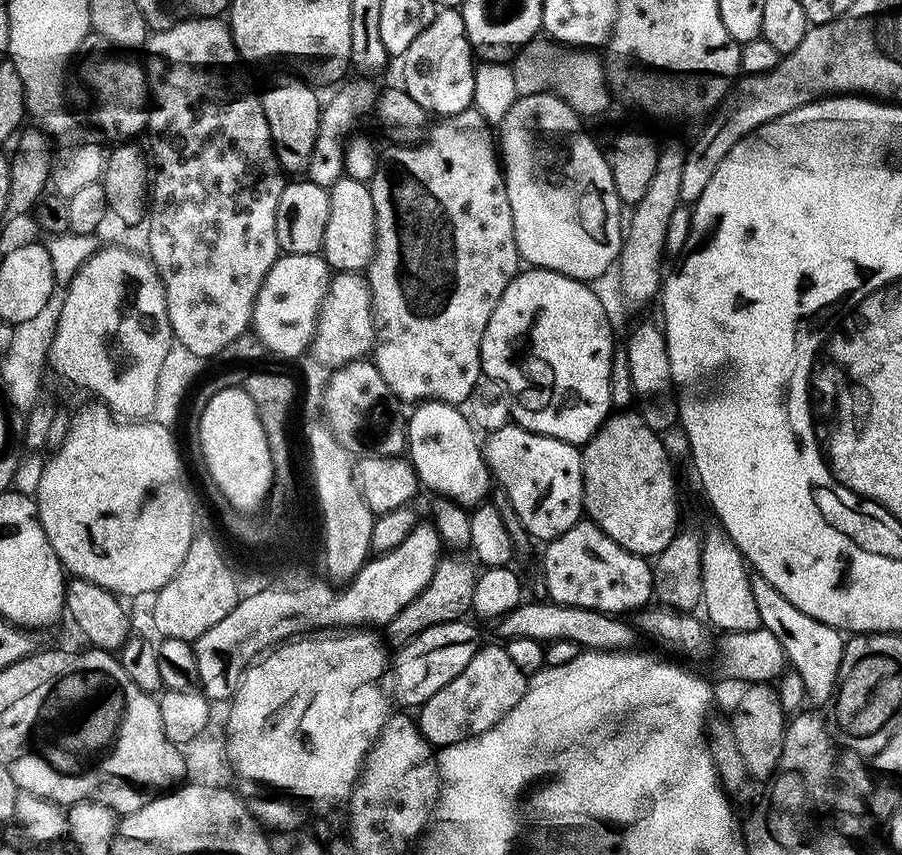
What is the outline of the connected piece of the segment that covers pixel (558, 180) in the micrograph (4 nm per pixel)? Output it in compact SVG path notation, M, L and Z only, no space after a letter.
M544 91L526 96L517 95L498 128L498 152L502 157L504 185L508 191L516 249L520 252L521 261L529 267L552 269L555 272L566 274L568 277L574 277L576 280L591 282L615 265L619 259L624 235L624 216L622 218L624 208L614 186L611 161L607 158L605 151L603 154L599 146L584 132L580 123L582 120L579 114L571 108L567 101L554 92Z

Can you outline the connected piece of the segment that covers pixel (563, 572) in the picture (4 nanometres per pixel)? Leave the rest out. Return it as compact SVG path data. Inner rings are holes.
M582 518L558 538L547 541L545 548L542 574L545 595L553 604L607 614L626 614L622 612L645 607L656 590L653 565L645 557L618 546L587 518Z

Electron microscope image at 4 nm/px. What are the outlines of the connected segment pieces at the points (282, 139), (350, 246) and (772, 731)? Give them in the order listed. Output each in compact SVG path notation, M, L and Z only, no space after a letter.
M284 80L281 82L281 84L276 84L273 86L273 88L268 88L265 90L265 92L262 92L262 95L260 96L260 105L262 106L262 110L266 114L266 122L270 126L270 134L272 135L272 144L276 148L276 157L278 158L278 162L280 163L281 169L285 173L288 172L296 172L292 174L300 174L305 171L305 168L307 166L308 159L310 158L310 154L313 150L315 150L315 140L319 136L319 122L320 122L320 114L322 109L322 100L319 100L318 97L316 97L316 92L312 88L307 88L306 85L303 84L300 80Z
M347 174L328 188L330 216L326 218L326 234L322 255L329 269L337 273L363 273L376 252L376 215L372 201L372 189L363 180L355 180Z
M753 683L744 689L745 692L740 696L740 709L730 716L732 733L736 736L736 745L748 767L748 775L757 781L768 782L776 776L781 767L780 759L786 755L784 740L787 738L789 721L775 687L767 683Z

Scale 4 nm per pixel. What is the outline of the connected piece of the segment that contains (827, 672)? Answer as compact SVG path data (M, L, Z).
M752 574L750 586L754 590L754 602L758 602L761 625L777 636L791 671L800 675L806 686L807 699L816 704L826 703L831 696L833 699L846 664L846 640L840 629L826 622L818 622L818 618L810 618L810 614L802 614L802 610L786 602L786 598L782 598L782 594L778 594L778 590L766 582L766 578Z

